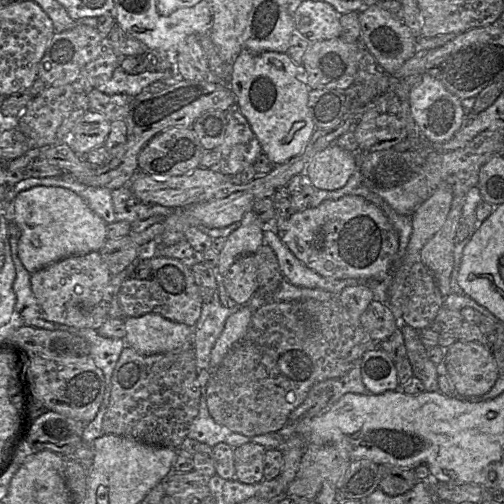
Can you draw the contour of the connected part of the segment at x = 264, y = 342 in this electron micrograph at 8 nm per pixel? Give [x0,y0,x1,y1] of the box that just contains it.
[206,297,374,437]

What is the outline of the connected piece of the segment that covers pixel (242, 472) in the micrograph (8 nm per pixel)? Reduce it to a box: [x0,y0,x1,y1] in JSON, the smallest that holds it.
[233,443,265,484]

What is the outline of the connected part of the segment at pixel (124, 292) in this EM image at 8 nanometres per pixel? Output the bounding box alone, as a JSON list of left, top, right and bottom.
[118,248,203,327]

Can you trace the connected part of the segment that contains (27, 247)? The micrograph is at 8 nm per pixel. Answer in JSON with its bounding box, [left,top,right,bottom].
[13,186,107,273]

